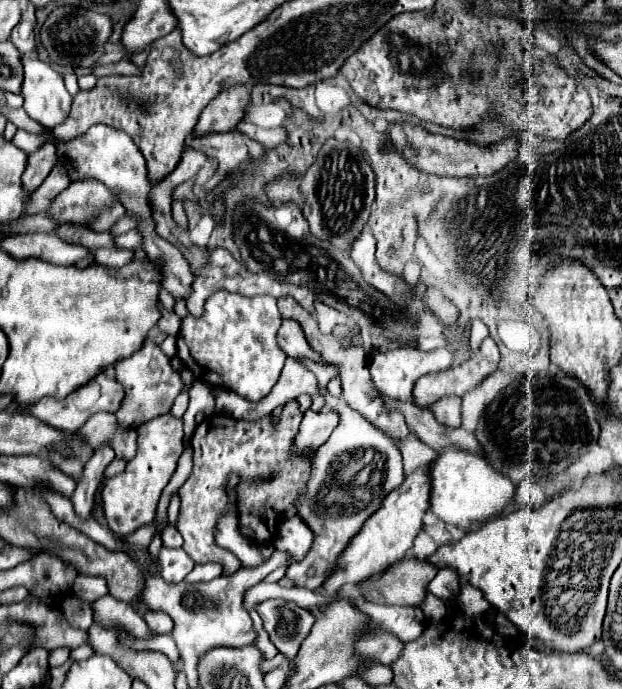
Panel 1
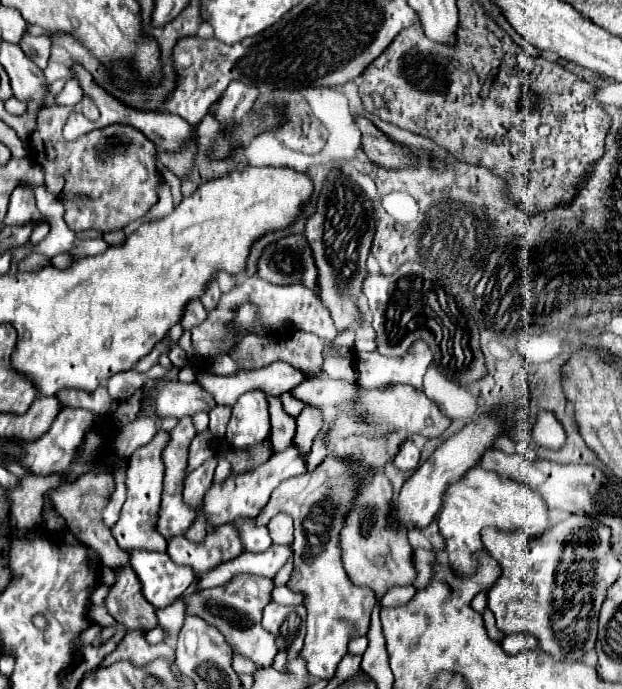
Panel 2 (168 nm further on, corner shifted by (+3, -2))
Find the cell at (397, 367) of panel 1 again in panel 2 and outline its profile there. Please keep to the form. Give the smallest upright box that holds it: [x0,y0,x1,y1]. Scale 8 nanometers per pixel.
[356,340,432,390]

